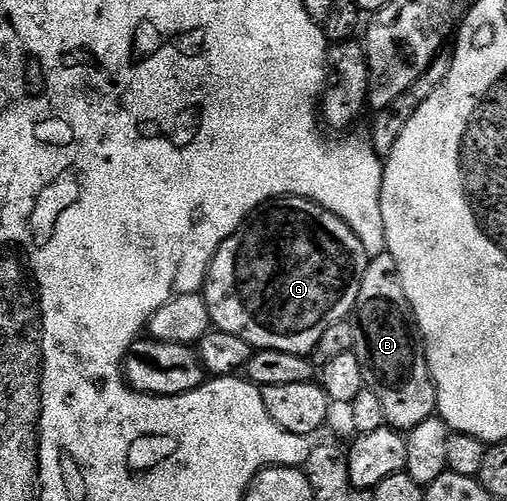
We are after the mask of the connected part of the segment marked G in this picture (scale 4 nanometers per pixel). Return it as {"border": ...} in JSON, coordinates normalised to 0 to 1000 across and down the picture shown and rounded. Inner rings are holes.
{"border":[[[574,391],[533,405],[505,437],[448,475],[416,523],[400,589],[418,653],[479,675],[501,699],[525,695],[609,711],[629,675],[637,675],[645,651],[690,637],[730,517],[702,467],[619,399]]]}

